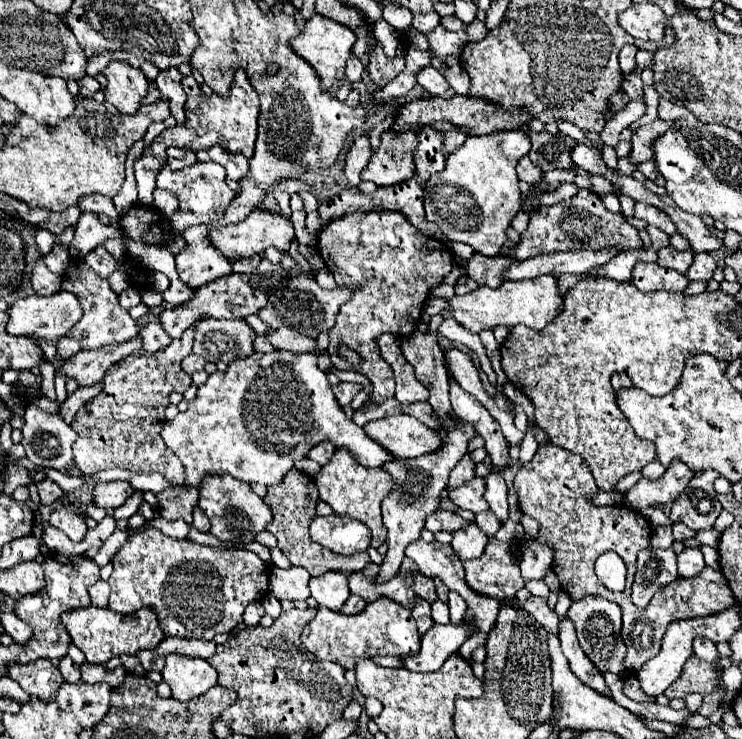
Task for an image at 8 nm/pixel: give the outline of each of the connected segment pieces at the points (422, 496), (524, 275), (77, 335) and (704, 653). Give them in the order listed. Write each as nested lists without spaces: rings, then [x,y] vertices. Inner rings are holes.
[[[456,419],[454,429],[444,431],[442,437],[444,443],[438,451],[416,459],[398,459],[396,463],[388,463],[388,467],[384,467],[394,479],[394,491],[382,501],[382,517],[384,517],[384,527],[388,531],[388,553],[384,563],[380,565],[380,581],[388,581],[392,579],[392,575],[398,573],[400,563],[404,559],[404,549],[416,539],[420,539],[426,515],[438,509],[440,493],[448,487],[448,475],[456,467],[456,463],[468,453],[468,441],[474,435],[476,429],[470,423]]]
[[[578,249],[578,251],[564,251],[564,253],[546,253],[538,255],[526,261],[516,261],[506,271],[506,279],[536,279],[540,275],[552,275],[560,277],[562,273],[574,273],[582,275],[590,271],[592,267],[600,267],[608,263],[618,251],[590,251],[590,249]]]
[[[72,259],[70,267],[64,275],[62,290],[77,295],[83,310],[80,323],[76,323],[76,327],[72,327],[72,333],[68,333],[74,339],[78,339],[80,347],[104,347],[104,345],[112,345],[112,343],[124,343],[138,335],[136,321],[128,315],[126,309],[120,307],[118,295],[110,289],[108,281],[102,279],[88,265],[84,265],[82,259]]]
[[[696,637],[696,639],[694,639],[694,653],[696,653],[700,659],[708,661],[708,663],[714,663],[714,661],[720,657],[716,645],[714,645],[710,639],[706,639],[706,637]]]

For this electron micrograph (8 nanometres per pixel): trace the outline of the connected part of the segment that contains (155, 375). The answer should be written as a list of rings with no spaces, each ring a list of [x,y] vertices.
[[[188,327],[188,331],[184,331],[184,335],[180,339],[174,339],[170,343],[170,347],[166,347],[164,351],[158,351],[156,355],[152,355],[152,353],[130,355],[128,359],[124,359],[116,367],[108,369],[108,373],[104,377],[104,391],[96,399],[88,401],[76,413],[76,417],[72,421],[72,429],[78,433],[78,439],[74,441],[74,461],[76,461],[76,467],[84,475],[94,475],[98,471],[106,471],[106,469],[114,469],[114,467],[128,469],[128,471],[134,471],[134,473],[158,471],[170,485],[182,487],[182,483],[186,479],[184,465],[164,445],[164,441],[160,437],[160,431],[162,431],[162,427],[166,423],[164,411],[168,407],[168,395],[172,391],[186,391],[192,385],[192,377],[182,371],[180,363],[192,351],[194,333],[196,333],[196,327]]]

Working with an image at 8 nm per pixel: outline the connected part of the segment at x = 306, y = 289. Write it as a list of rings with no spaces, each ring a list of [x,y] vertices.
[[[302,273],[300,277],[292,279],[288,283],[286,289],[280,289],[280,291],[274,291],[272,293],[272,299],[268,299],[268,307],[260,309],[258,311],[258,317],[270,325],[272,329],[278,329],[278,327],[292,327],[300,333],[306,333],[306,335],[320,335],[322,331],[328,331],[334,327],[336,323],[336,315],[338,315],[338,309],[344,301],[350,299],[350,291],[348,287],[336,287],[332,291],[328,289],[322,289],[314,277]]]

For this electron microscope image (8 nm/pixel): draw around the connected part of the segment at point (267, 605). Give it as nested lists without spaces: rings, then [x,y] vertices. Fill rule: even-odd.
[[[268,595],[264,601],[262,601],[262,605],[264,605],[264,609],[266,609],[266,613],[270,615],[270,617],[278,617],[280,613],[282,613],[282,607],[280,607],[280,601],[276,599],[276,597],[272,597],[272,595]]]

